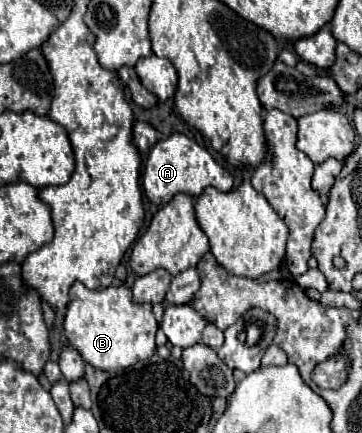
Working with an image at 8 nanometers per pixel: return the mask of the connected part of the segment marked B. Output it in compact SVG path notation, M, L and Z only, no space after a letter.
M75 282L69 292L69 306L65 316L65 336L73 348L79 350L83 360L99 370L113 372L129 368L155 354L155 332L159 328L151 304L133 304L127 286L109 286L105 290L89 290Z

